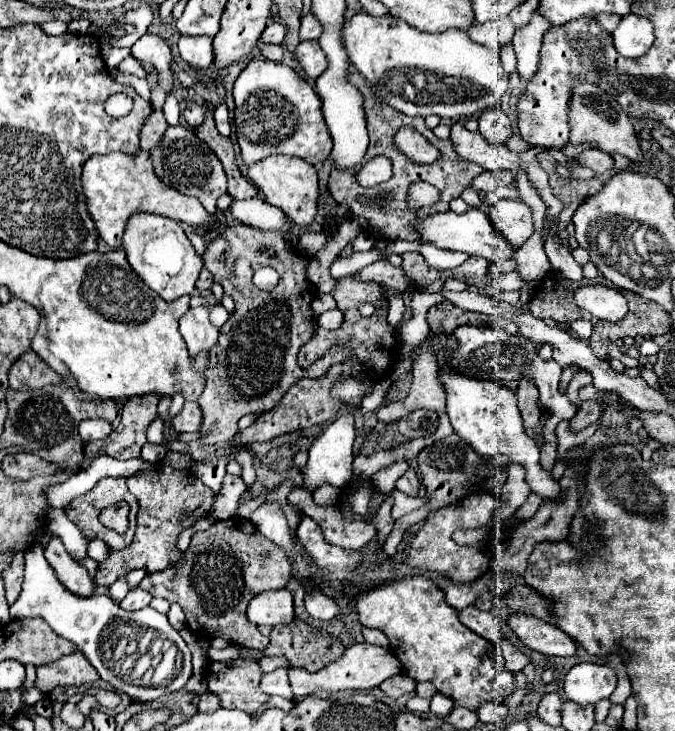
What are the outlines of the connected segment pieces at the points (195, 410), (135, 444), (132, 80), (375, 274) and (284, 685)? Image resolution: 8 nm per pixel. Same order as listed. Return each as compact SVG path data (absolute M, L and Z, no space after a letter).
M187 401L183 411L171 419L171 427L177 431L177 433L185 433L185 431L199 431L203 425L203 411L197 403L191 403Z
M157 395L129 397L121 411L121 425L111 431L103 441L93 441L85 445L85 459L93 459L99 453L111 455L115 459L137 459L147 443L147 427L157 415Z
M115 69L111 71L111 75L113 75L113 79L117 79L119 83L131 85L131 87L137 91L139 97L143 97L145 101L149 101L149 97L151 97L151 89L149 89L147 79L139 79L139 77L133 77L133 75L119 75L119 73L115 73Z
M387 259L375 261L375 263L363 267L361 271L353 273L351 277L359 279L359 281L375 281L381 287L393 287L397 291L405 291L409 287L409 283L405 281L403 269L401 267L393 267Z
M279 667L271 673L265 673L261 677L259 687L267 693L267 695L281 695L291 699L291 687L289 687L289 677L287 677L287 669Z

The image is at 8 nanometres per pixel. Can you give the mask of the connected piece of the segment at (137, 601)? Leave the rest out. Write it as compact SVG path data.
M131 589L131 591L127 593L127 597L125 597L119 605L121 605L123 609L135 611L135 609L143 609L143 607L147 607L151 599L153 599L153 597L151 597L149 593L145 593L143 589Z

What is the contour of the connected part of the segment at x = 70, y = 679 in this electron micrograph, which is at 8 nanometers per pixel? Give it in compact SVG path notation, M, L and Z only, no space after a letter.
M73 651L71 655L65 655L49 665L41 665L37 669L35 687L39 687L43 693L49 693L57 685L81 687L97 679L95 669L89 665L89 661L85 661L85 657L81 657L81 651Z

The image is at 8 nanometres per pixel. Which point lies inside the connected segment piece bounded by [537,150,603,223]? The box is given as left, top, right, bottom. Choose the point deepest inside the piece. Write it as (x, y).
(570, 192)

